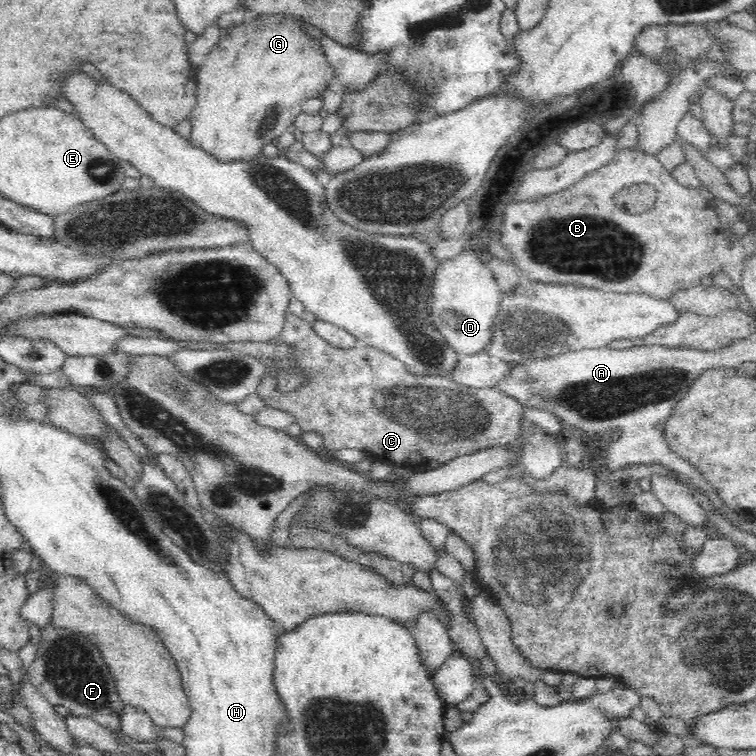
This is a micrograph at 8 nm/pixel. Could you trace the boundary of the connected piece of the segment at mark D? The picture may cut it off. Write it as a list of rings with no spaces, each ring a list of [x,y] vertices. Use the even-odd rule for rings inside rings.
[[[469,248],[438,266],[430,290],[428,311],[434,327],[442,333],[454,352],[459,356],[474,356],[474,354],[484,353],[486,346],[491,343],[494,318],[505,296],[491,268],[472,248]]]

